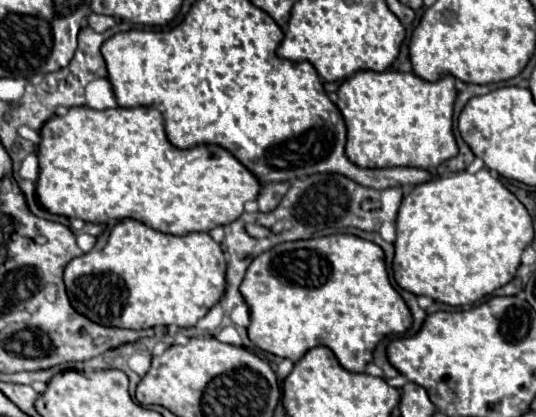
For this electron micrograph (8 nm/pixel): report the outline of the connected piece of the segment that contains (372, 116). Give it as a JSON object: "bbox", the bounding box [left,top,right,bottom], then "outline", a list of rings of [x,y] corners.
{"bbox":[336,72,458,168],"outline":[[[358,72],[338,88],[336,106],[348,128],[346,156],[360,168],[414,166],[436,168],[458,154],[452,136],[454,78],[444,76],[438,82],[426,82],[408,72]]]}

